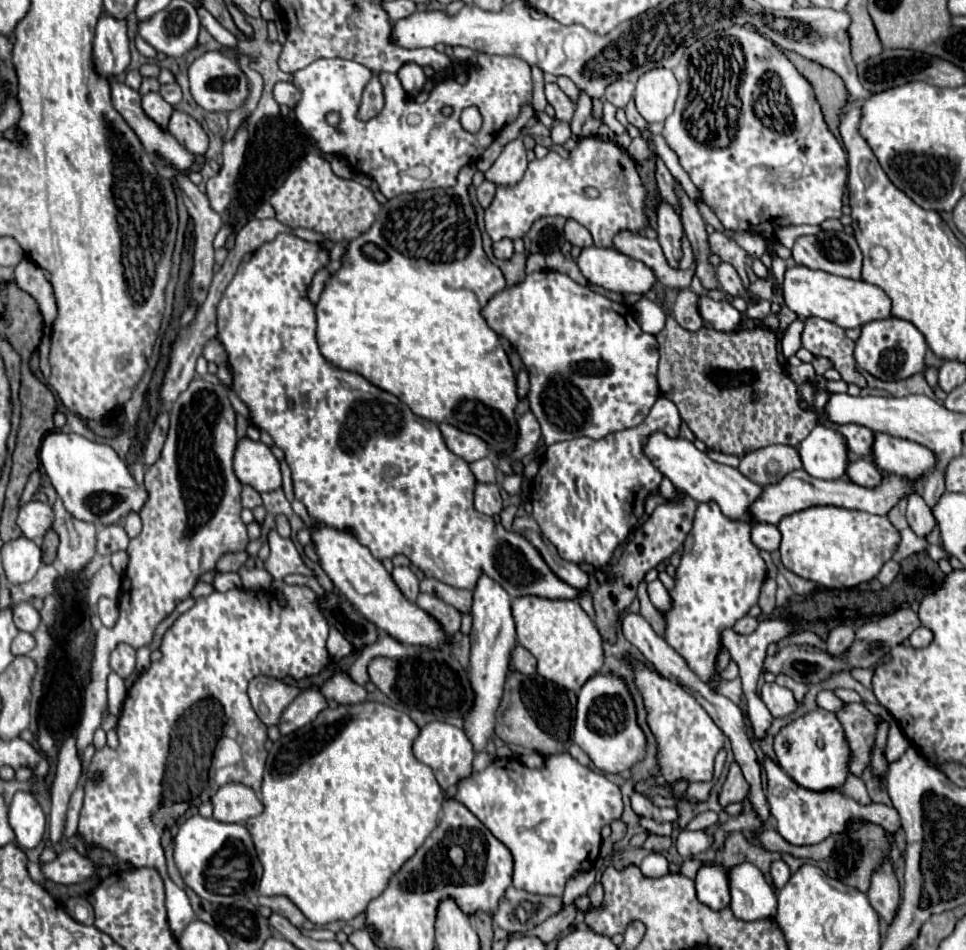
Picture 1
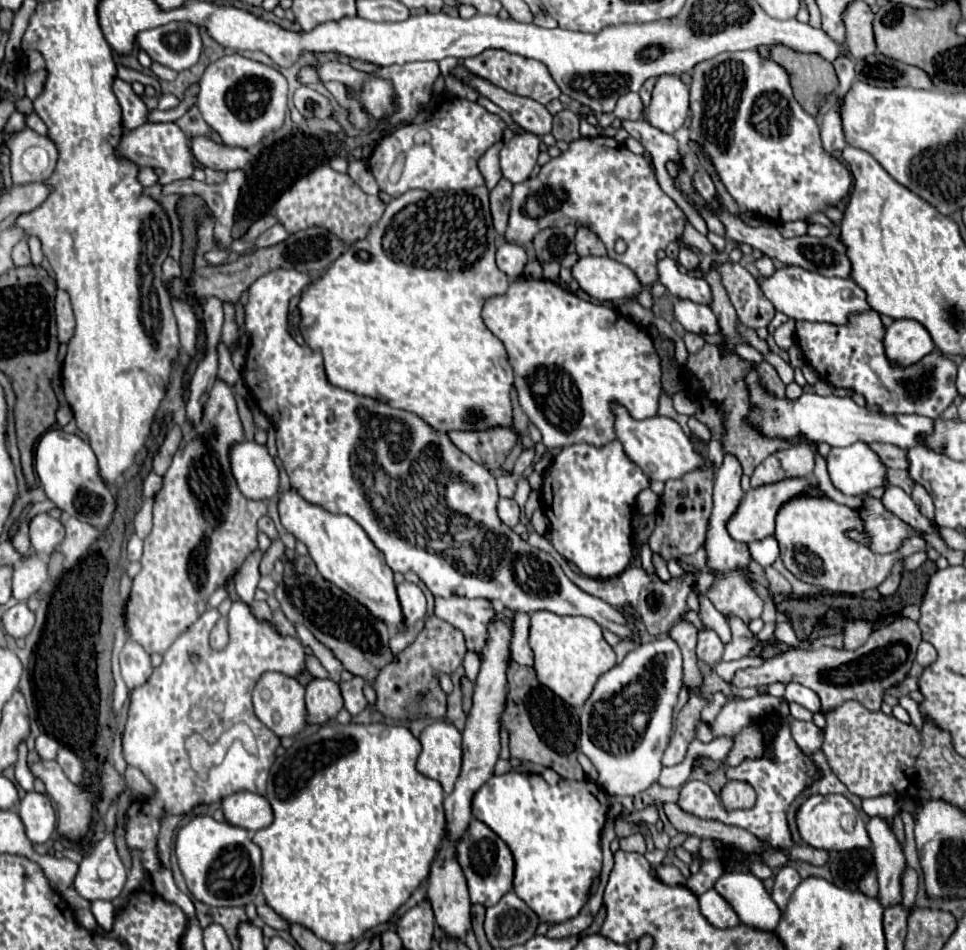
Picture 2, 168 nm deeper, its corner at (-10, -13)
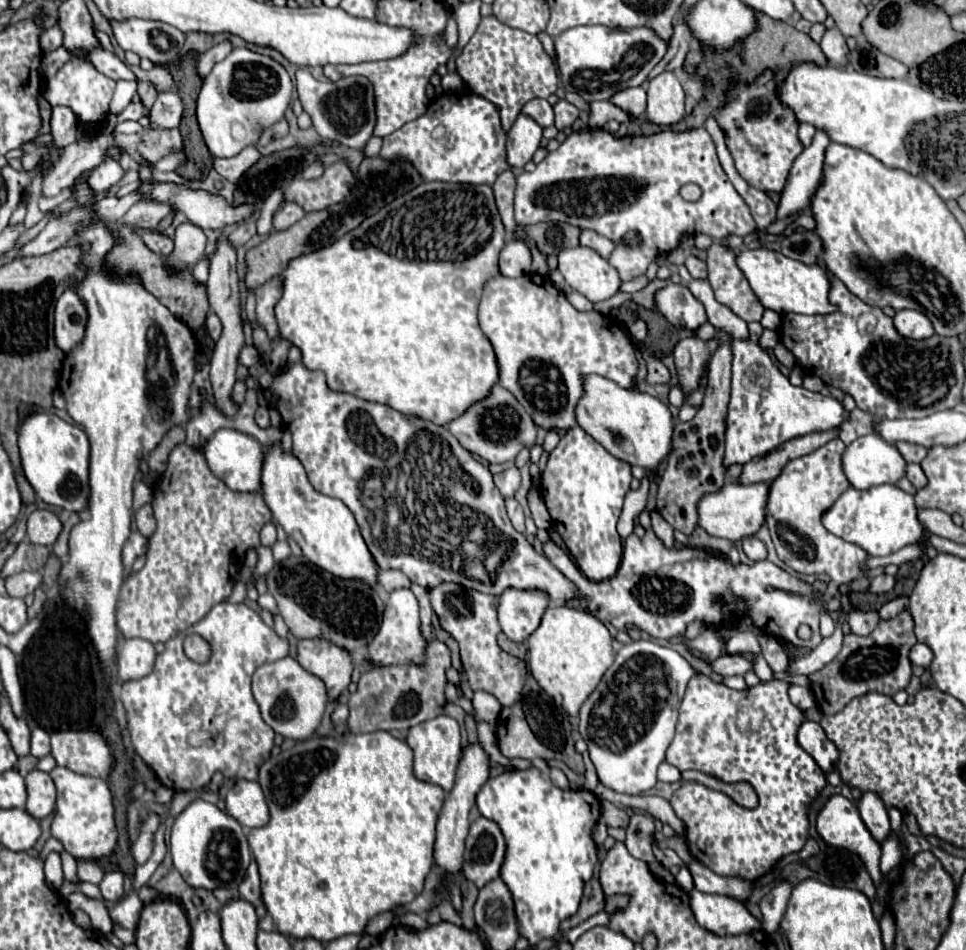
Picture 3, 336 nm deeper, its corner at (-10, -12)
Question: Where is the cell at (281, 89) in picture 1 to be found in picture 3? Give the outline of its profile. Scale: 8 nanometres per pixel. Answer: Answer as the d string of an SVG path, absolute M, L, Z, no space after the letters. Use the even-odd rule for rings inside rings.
M299 69L295 73L297 79L297 95L303 105L303 111L309 113L313 127L325 139L339 141L351 149L363 149L367 139L373 135L375 125L375 109L373 109L373 87L365 77L347 77L345 81L317 81L309 71Z

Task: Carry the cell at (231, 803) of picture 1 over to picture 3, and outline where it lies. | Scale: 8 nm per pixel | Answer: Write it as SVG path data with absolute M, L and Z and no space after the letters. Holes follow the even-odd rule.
M241 779L225 795L227 813L235 817L243 827L263 827L269 823L269 809L265 795L255 781Z

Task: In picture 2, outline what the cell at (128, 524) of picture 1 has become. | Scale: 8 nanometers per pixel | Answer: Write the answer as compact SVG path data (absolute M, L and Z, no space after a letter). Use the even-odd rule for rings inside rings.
M147 498L143 500L143 506L141 510L137 512L135 520L133 520L133 526L135 526L135 534L139 538L145 538L149 532L151 532L151 506L153 506L153 500Z

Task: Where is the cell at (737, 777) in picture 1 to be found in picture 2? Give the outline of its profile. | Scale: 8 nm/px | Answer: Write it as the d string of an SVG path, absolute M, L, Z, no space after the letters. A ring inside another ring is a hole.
M727 782L719 794L723 800L723 806L727 810L737 810L737 808L753 808L755 806L755 790L747 782Z

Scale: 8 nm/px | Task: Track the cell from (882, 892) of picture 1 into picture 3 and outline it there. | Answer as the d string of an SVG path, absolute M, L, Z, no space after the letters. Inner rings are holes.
M863 793L863 799L857 803L861 819L865 821L869 833L877 843L883 843L891 835L891 823L883 801L875 793Z

